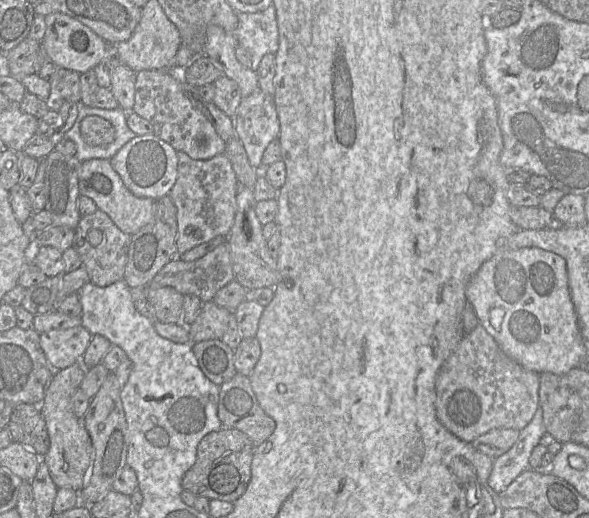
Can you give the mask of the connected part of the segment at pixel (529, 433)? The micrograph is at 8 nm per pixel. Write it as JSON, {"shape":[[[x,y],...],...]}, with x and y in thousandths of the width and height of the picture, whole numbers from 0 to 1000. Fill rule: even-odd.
{"shape":[[[913,786],[902,813],[883,830],[868,865],[839,888],[829,923],[829,936],[837,948],[852,950],[879,917],[900,903],[902,873],[925,834],[922,795]]]}

